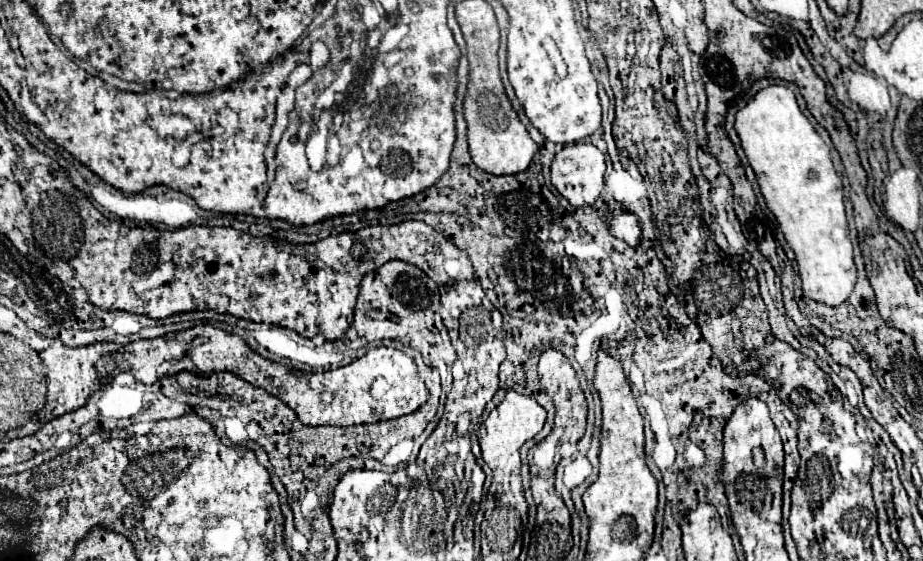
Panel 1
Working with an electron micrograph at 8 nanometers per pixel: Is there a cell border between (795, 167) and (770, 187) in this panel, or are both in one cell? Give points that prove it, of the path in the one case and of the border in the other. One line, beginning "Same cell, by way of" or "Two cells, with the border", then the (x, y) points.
Same cell, by way of (785, 182)

